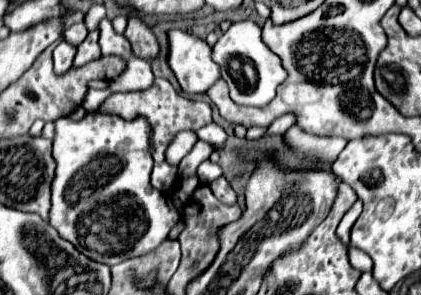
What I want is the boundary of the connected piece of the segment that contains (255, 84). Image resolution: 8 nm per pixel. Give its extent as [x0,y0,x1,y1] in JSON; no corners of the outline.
[212,19,286,107]

